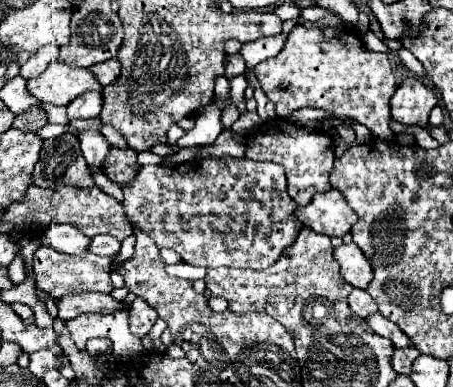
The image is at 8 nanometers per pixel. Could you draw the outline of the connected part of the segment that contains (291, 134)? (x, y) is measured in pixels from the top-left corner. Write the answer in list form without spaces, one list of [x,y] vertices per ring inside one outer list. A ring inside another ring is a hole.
[[[273,118],[247,136],[245,158],[281,164],[287,174],[289,196],[299,206],[307,206],[317,192],[327,192],[331,188],[329,172],[335,160],[335,140],[325,130],[309,130],[305,126],[289,122],[287,118]]]

